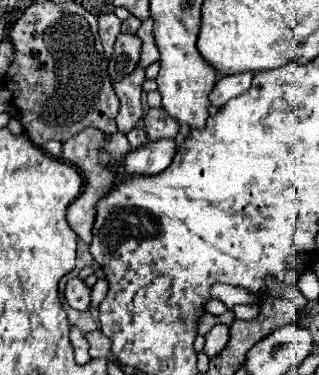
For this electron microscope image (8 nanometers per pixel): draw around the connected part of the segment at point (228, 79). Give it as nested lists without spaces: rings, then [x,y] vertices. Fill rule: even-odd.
[[[244,73],[244,75],[224,75],[222,79],[216,81],[216,87],[210,93],[210,105],[214,107],[222,107],[226,101],[230,101],[232,97],[238,97],[242,93],[246,93],[252,85],[252,73]]]

